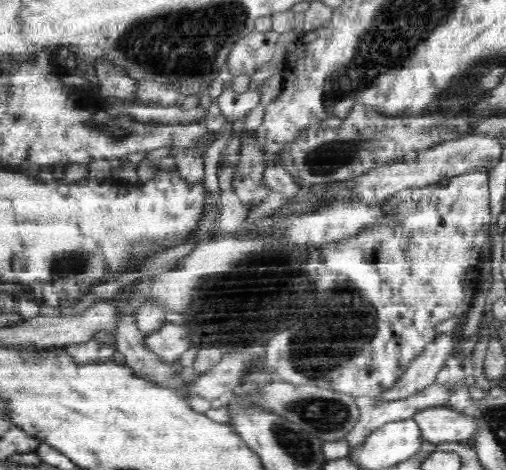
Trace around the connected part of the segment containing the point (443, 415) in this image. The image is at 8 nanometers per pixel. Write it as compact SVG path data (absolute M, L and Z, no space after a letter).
M432 406L416 411L414 420L422 431L423 439L441 447L450 442L472 445L476 435L476 420L464 413L444 406Z

